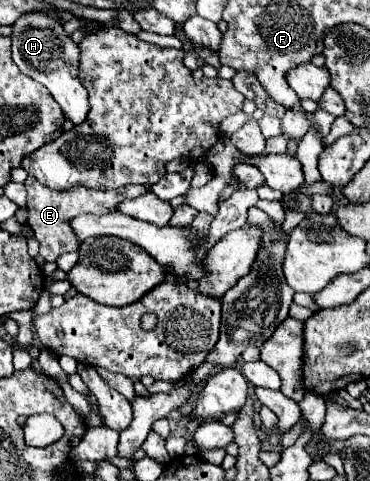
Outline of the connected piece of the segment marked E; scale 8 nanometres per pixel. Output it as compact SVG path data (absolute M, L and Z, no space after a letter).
M26 178L24 185L28 190L28 226L32 228L36 240L40 242L40 256L44 260L56 260L58 256L62 256L64 252L72 252L80 248L78 236L74 234L72 226L70 226L70 218L78 216L78 214L110 214L110 212L118 212L118 204L128 200L128 198L136 198L140 194L146 194L148 188L146 186L124 186L122 190L88 190L88 188L72 188L66 192L54 192L50 188L46 188L44 184L36 182L36 178Z

